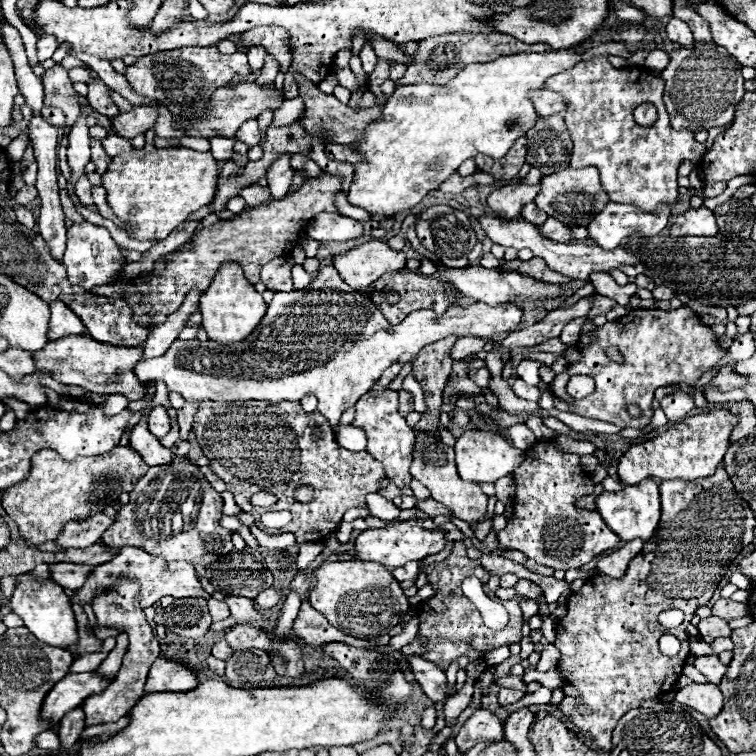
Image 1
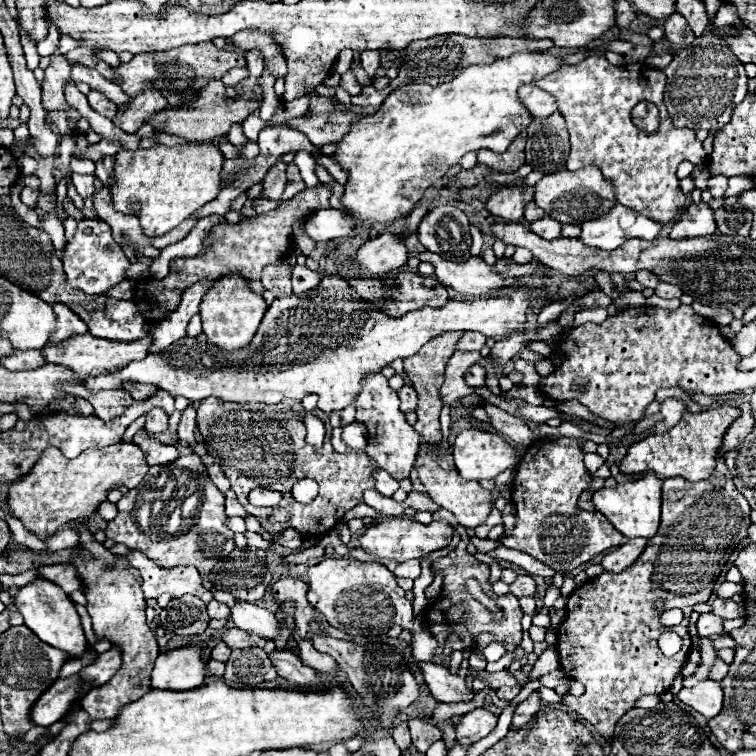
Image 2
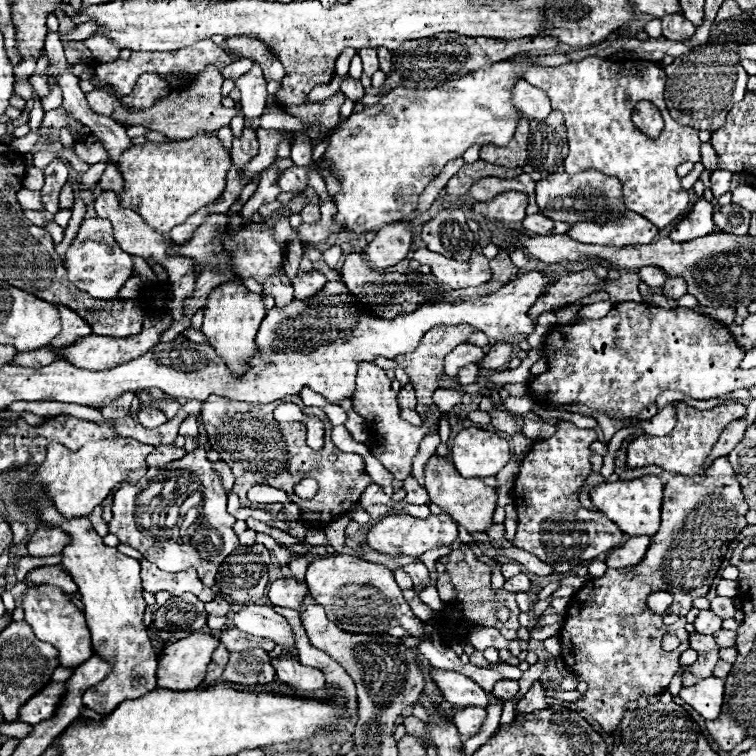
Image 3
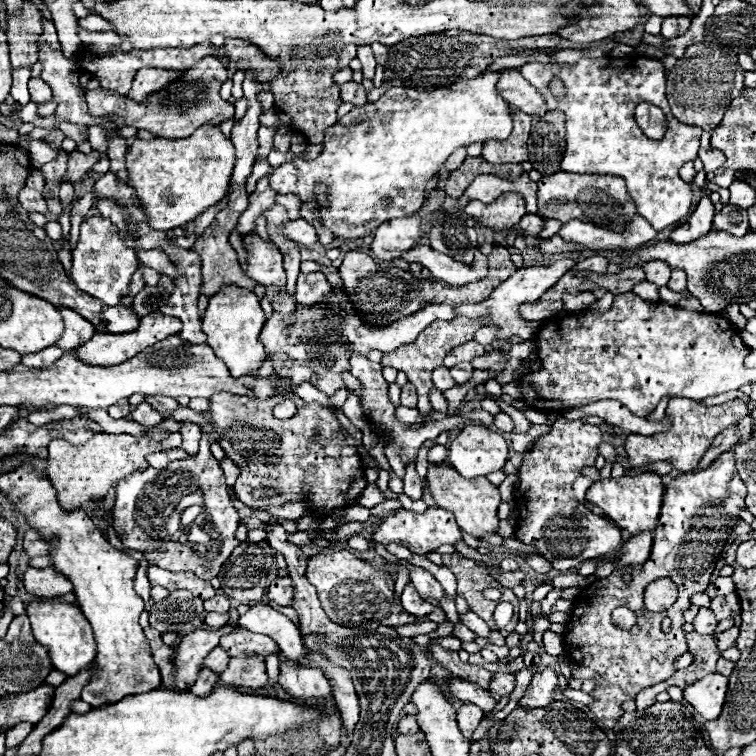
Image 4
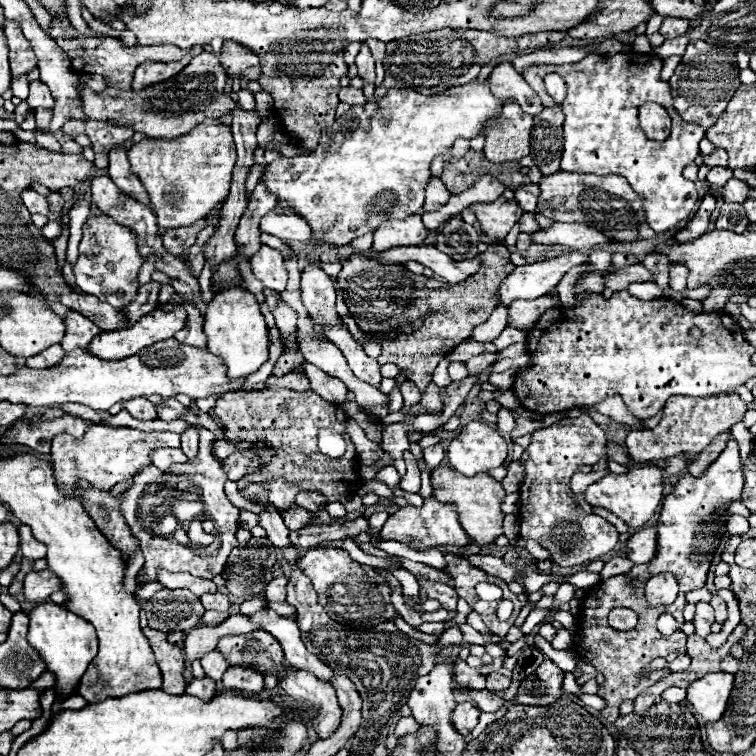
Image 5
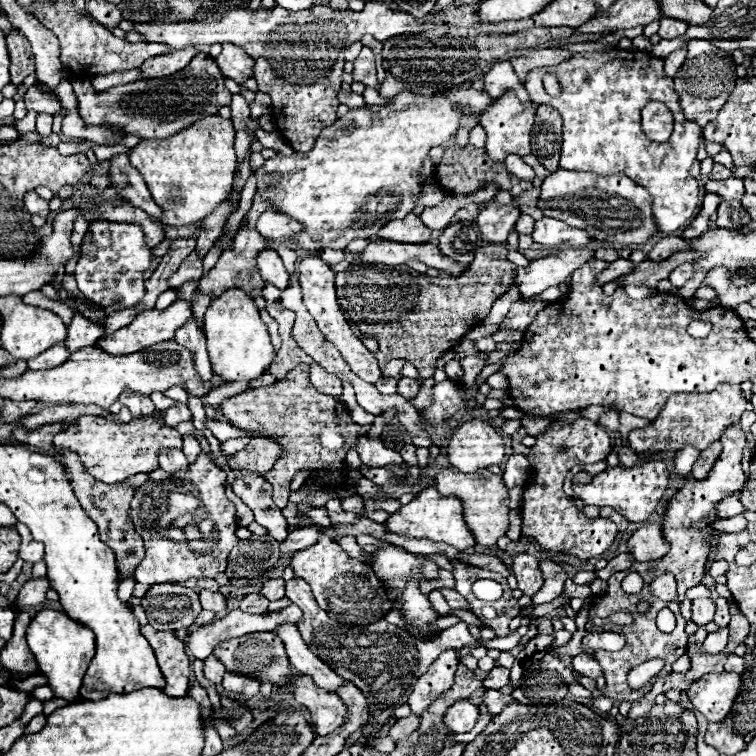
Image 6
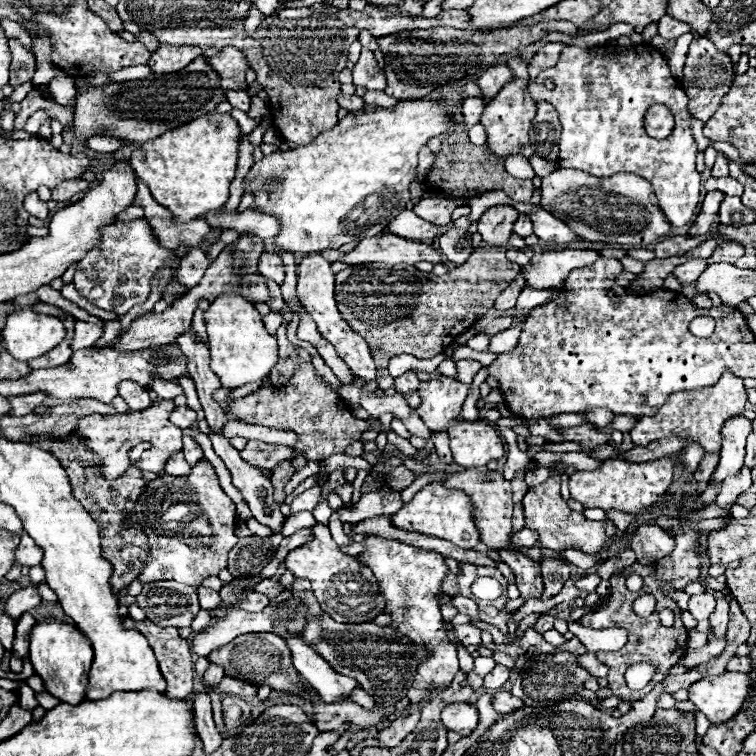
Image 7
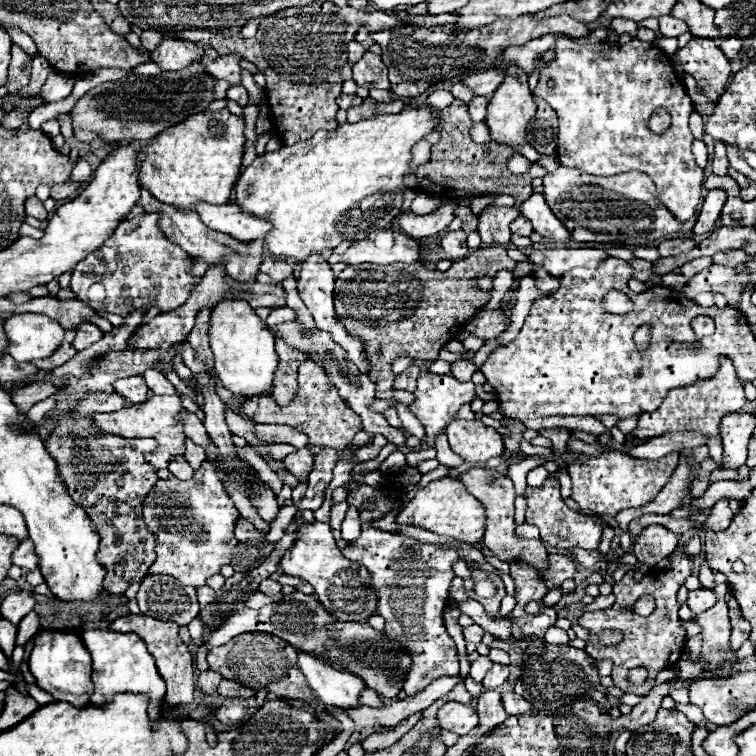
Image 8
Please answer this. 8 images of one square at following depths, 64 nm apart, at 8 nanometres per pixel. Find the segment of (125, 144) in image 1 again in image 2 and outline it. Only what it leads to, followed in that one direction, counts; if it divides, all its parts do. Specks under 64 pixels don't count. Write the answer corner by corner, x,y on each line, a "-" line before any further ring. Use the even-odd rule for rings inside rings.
100,140
98,144
92,144
90,148
88,148
88,152
86,152
86,156
90,158
90,160
98,160
98,154
100,156
114,156
116,152
120,152
122,148
120,148
120,144
116,142
116,140

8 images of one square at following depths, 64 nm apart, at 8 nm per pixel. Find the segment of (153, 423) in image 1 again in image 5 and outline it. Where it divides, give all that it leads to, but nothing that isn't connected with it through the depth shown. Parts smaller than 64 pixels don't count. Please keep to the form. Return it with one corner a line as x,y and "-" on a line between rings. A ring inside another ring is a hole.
134,398
124,402
124,408
130,412
132,418
136,420
156,420
156,408
152,402
148,402
146,398

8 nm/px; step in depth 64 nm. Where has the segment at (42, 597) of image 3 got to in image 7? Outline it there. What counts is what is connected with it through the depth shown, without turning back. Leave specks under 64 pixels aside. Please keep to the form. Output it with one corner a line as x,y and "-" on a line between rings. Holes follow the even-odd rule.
44,618
42,622
36,622
36,626
30,630
30,660
34,672
44,680
46,690
66,704
84,702
86,676
92,664
92,656
94,652
88,636
72,624
56,618

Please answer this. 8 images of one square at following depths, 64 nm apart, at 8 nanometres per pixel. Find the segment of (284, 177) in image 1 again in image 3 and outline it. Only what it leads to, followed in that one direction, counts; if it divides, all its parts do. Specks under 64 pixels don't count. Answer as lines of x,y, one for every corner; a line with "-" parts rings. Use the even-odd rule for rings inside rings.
276,166
268,168
266,172
262,172
262,176
260,176
260,180
258,180
258,190
256,190
256,194
244,204
244,208
242,208
242,212
240,212
242,218
244,218
244,222
250,222
250,216
252,216
262,204
274,202
274,200
278,198
278,194
282,192
282,190
276,186
278,178
280,178
280,172
278,172

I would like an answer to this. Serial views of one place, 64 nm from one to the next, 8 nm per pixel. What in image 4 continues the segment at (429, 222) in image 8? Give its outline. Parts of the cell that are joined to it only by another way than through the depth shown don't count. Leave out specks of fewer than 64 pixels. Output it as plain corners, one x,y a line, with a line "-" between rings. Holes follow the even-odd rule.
414,214
410,218
398,218
382,224
374,232
374,242
370,244
372,258
382,264
400,258
406,250
414,248
416,242
422,238
420,220
422,216

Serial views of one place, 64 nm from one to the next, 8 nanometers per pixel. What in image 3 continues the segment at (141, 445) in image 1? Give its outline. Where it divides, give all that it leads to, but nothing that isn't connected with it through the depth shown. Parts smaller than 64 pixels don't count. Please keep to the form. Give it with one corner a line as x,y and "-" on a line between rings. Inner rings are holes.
164,444
164,446
156,446
154,452
146,458
146,462
148,462
148,466
162,466
162,464
180,460
184,454
186,454
184,448
176,448
176,446

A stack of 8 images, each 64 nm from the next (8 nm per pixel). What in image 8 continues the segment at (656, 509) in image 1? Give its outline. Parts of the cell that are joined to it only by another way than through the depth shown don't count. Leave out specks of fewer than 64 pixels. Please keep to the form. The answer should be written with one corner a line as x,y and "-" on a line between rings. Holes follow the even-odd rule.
606,452
596,458
588,458
584,466
570,464
568,474
572,478
572,500
578,502
582,510
594,510
602,516
616,516
626,508
642,508
652,502
658,492
666,486
672,472
678,466
678,454
672,452
660,460
638,460
624,452

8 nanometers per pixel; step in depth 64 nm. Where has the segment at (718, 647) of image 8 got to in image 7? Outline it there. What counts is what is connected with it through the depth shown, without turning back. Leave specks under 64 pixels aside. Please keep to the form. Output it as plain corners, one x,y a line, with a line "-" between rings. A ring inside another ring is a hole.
718,598
718,606
712,612
710,622
712,622
712,634
714,636
726,634
726,626
728,626
728,600
726,598

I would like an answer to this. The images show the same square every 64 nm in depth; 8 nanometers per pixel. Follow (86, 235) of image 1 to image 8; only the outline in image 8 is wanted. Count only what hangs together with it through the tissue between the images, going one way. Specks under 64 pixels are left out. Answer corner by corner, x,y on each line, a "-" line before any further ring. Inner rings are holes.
142,214
120,222
114,234
96,252
78,262
70,282
78,300
94,310
104,310
122,318
158,296
168,296
168,300
156,300
156,306
160,306
162,312
184,304
196,284
192,274
186,272
190,268
190,256
176,244
170,244
158,230
156,222
158,214

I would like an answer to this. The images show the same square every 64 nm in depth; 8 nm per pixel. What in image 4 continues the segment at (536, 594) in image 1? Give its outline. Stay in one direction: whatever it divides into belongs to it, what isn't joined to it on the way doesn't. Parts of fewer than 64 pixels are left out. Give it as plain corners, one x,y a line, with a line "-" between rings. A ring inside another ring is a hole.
490,568
490,574
492,574
498,582
502,582
504,588
520,586
520,584
524,584
524,578
526,578
526,574
524,574
522,570
516,570
516,572
500,572
500,574
496,574
496,572

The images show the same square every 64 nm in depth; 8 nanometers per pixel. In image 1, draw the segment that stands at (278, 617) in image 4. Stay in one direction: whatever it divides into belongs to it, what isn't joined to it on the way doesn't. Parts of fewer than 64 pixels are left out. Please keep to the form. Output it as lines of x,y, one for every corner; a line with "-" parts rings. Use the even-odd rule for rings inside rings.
226,596
226,604
230,606
232,616
242,624
242,622
258,622
262,628
266,628
266,620
262,618
262,614
254,608
250,598
244,596

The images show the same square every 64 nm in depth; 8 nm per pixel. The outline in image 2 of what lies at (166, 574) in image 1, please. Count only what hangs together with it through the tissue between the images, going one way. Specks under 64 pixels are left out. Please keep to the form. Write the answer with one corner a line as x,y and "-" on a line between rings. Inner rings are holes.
130,550
128,554
122,554
122,558
136,570
140,570
142,580
142,592
144,598
158,598
160,594
170,594
172,598
178,598
182,594
198,596
206,602
212,600
212,592
208,592
202,586
200,574
194,566
174,566
174,568
160,568
154,564
146,554
138,550

